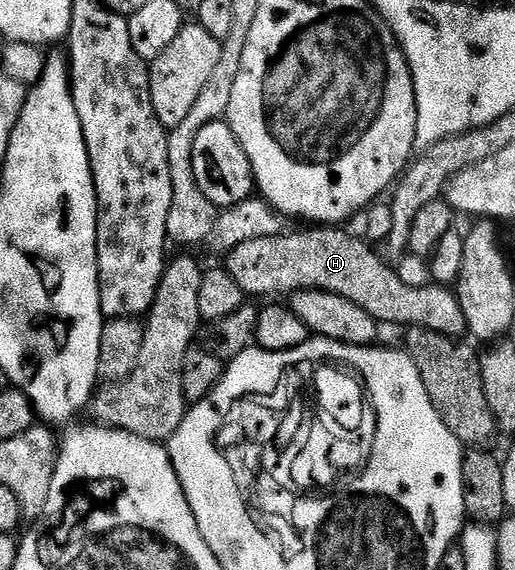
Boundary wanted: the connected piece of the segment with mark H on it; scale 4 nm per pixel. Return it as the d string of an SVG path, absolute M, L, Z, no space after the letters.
M312 225L307 229L308 231L292 231L289 230L287 233L281 233L275 235L274 237L258 237L254 241L242 241L242 245L238 245L234 250L227 252L226 259L228 259L228 263L226 262L226 270L230 273L230 277L234 277L234 281L238 281L238 285L242 285L242 289L244 290L245 296L252 297L252 295L284 295L284 297L292 296L295 291L325 291L326 293L338 293L338 297L346 297L346 301L354 301L354 305L362 305L362 309L366 309L366 313L370 313L370 317L374 317L377 321L377 324L384 325L384 323L397 323L398 326L404 327L403 329L411 329L413 327L425 327L426 329L430 329L431 331L437 331L438 333L442 333L443 335L451 335L453 337L460 337L465 334L468 330L468 326L466 325L466 313L462 313L462 305L460 304L459 297L456 296L455 290L449 289L444 285L429 285L426 287L415 287L414 285L406 285L406 281L402 281L402 277L400 276L399 270L389 260L385 259L383 254L379 250L374 249L373 244L365 241L359 234L351 235L350 232L344 231L348 229L341 229L336 225Z

